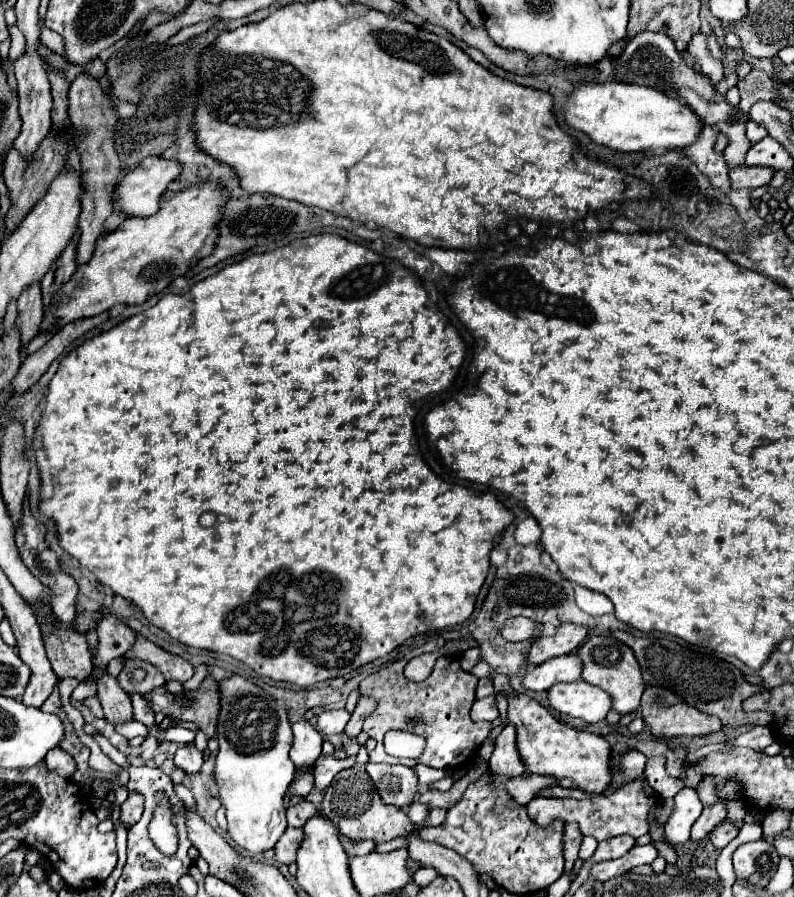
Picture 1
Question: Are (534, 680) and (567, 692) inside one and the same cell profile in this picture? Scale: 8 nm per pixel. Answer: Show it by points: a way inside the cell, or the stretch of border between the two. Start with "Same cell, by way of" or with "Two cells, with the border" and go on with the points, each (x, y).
Two cells, with the border (547, 692), (548, 689), (550, 689), (550, 687), (553, 687), (556, 683), (569, 683), (579, 681), (581, 678)

